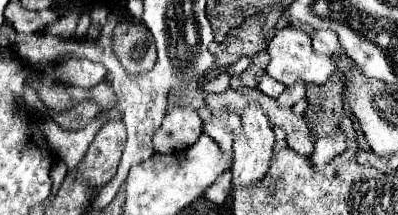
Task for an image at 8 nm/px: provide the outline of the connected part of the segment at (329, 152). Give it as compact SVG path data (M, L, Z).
M340 131L340 135L334 137L320 137L314 143L314 151L310 155L310 163L318 169L324 169L336 155L340 155L348 147L348 135Z

